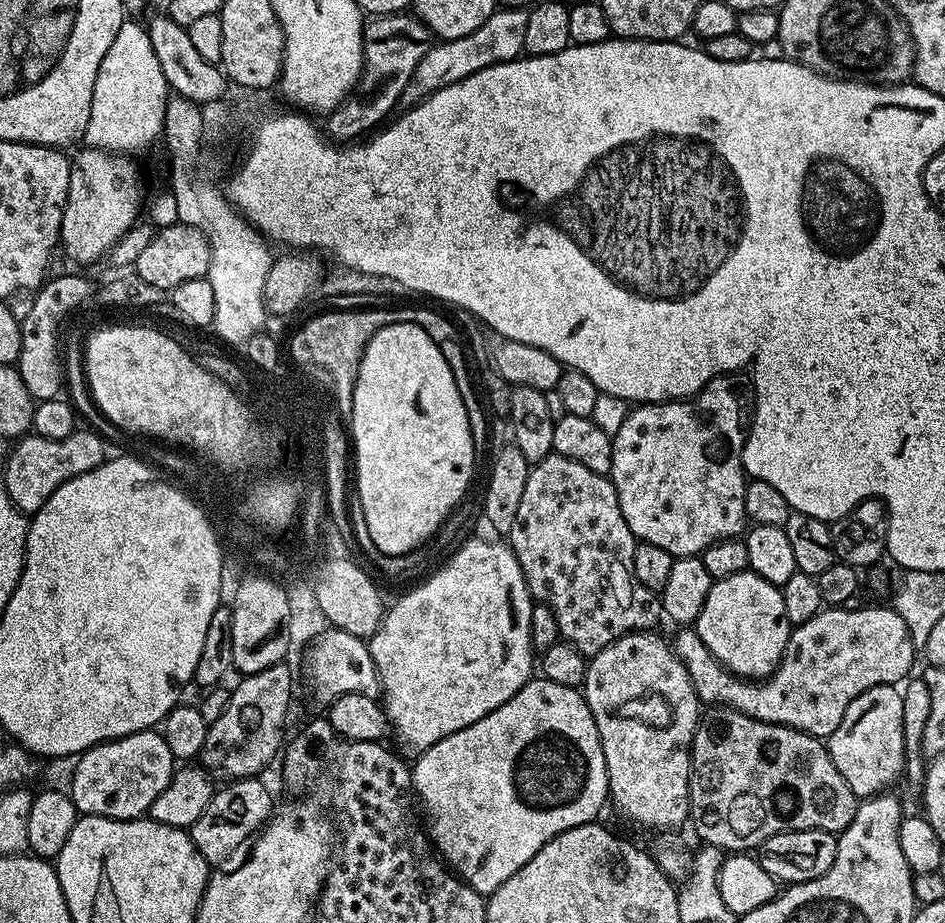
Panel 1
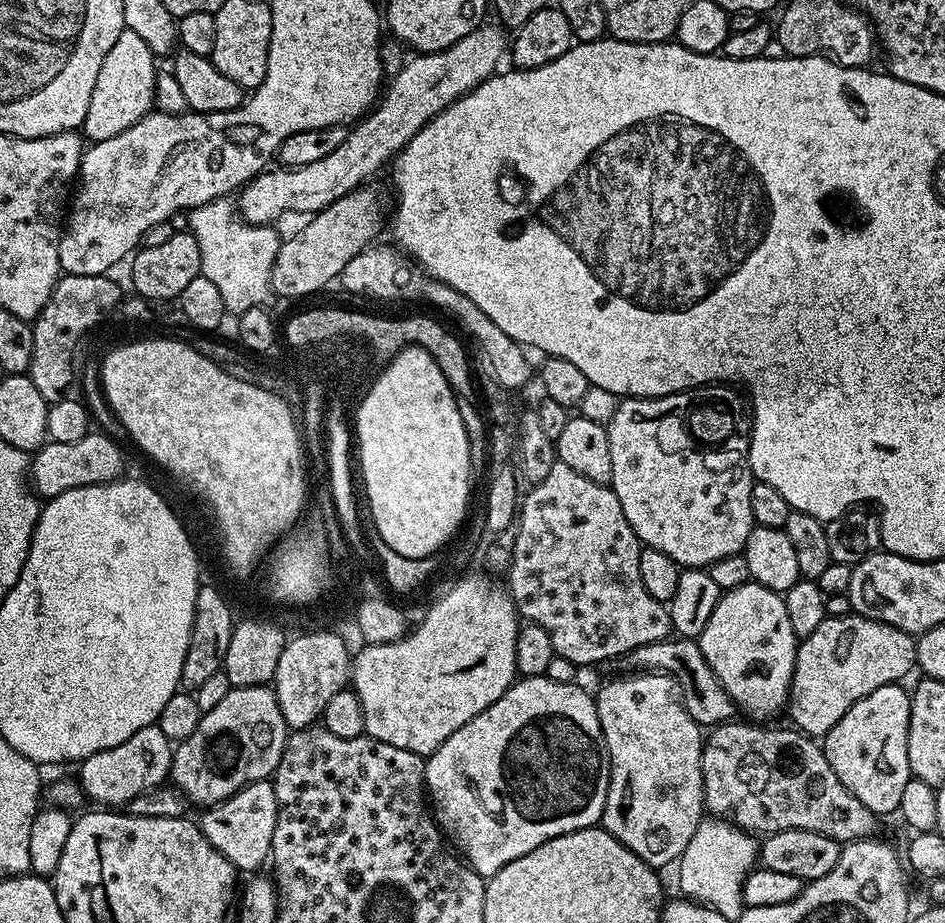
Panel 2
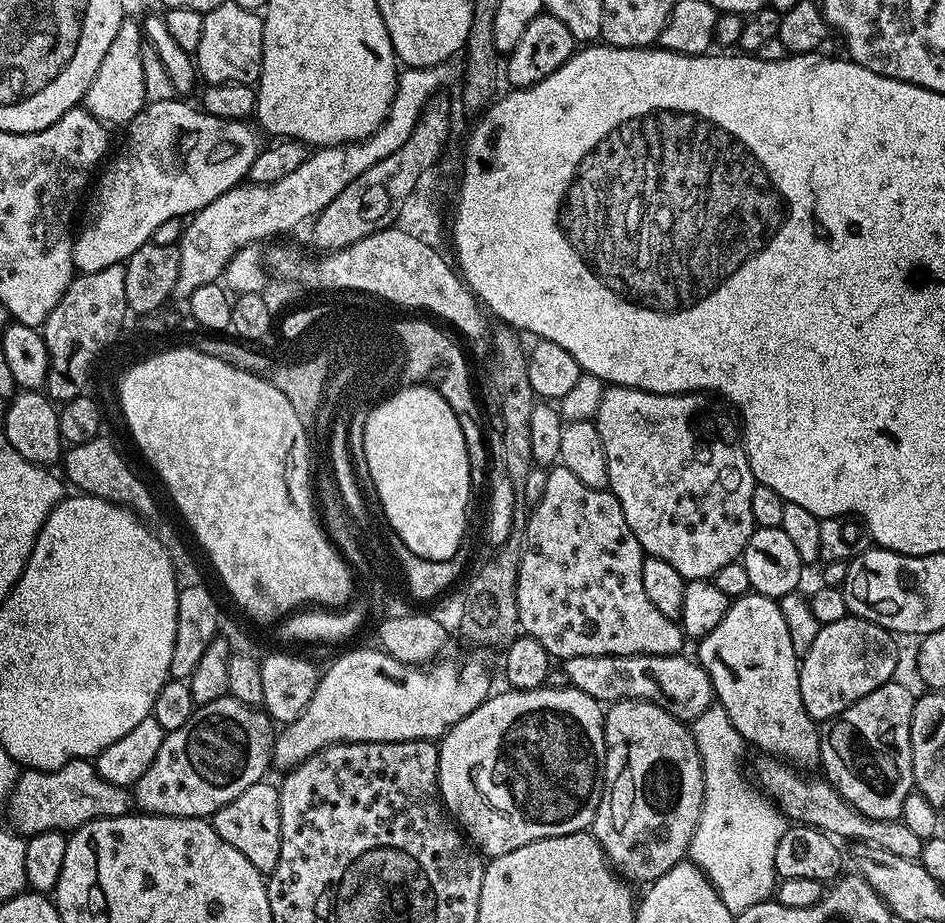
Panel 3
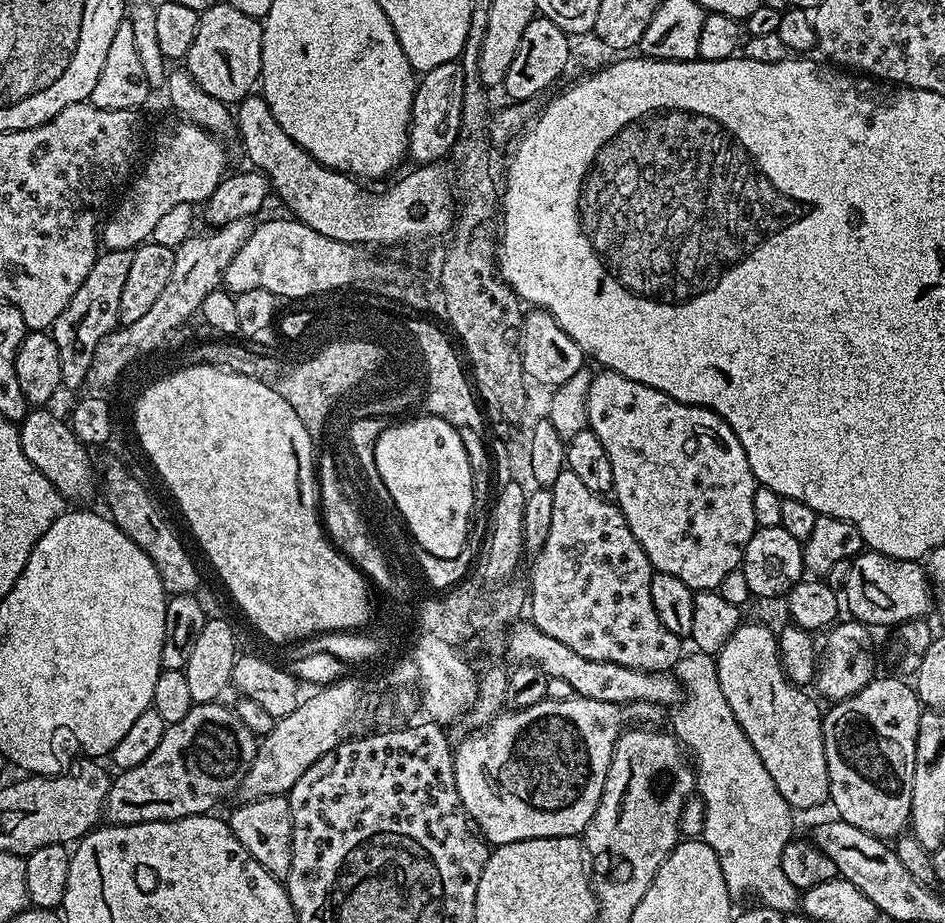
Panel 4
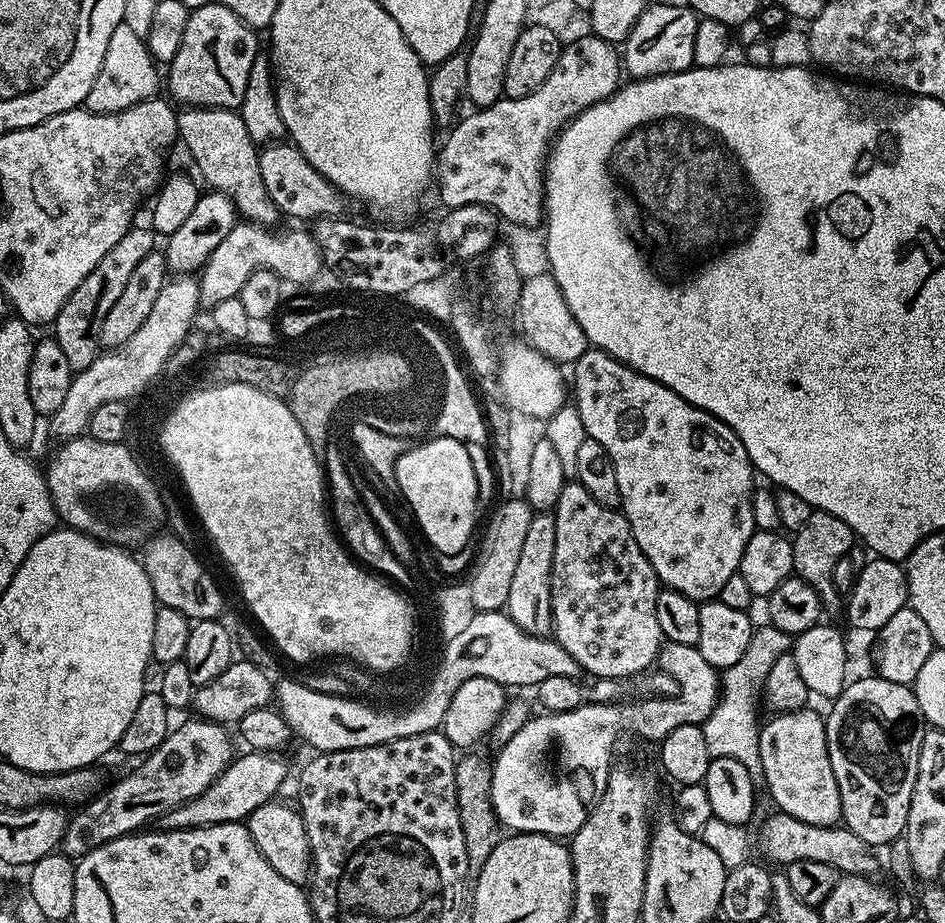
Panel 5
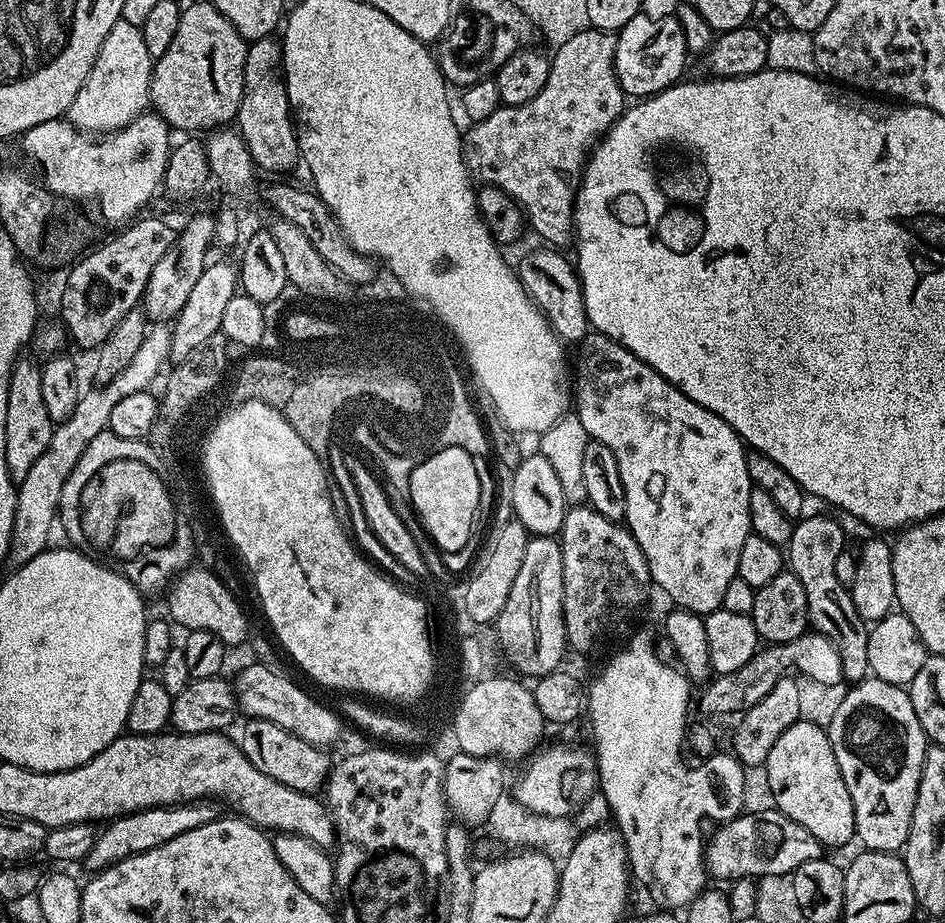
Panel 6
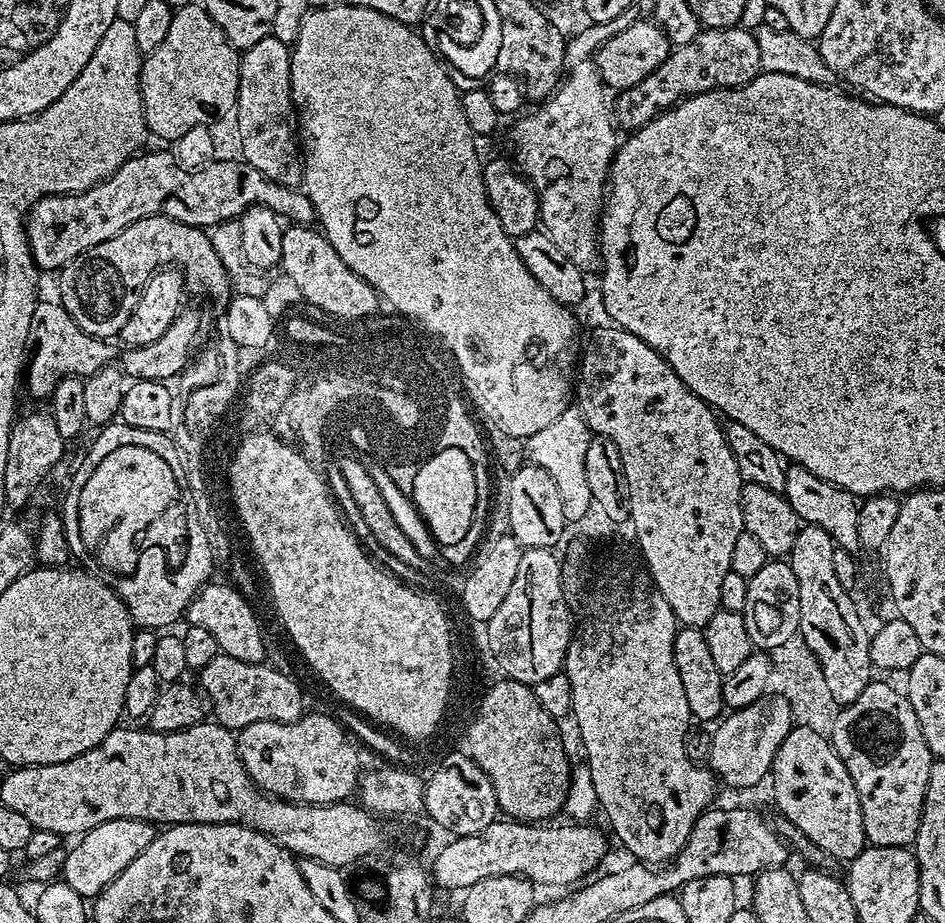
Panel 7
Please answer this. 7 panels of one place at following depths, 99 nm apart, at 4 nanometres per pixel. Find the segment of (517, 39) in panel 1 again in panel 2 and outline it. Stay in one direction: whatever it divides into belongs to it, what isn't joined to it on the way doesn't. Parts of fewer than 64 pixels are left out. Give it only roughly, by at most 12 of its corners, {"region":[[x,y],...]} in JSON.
{"region":[[481,23],[405,59],[327,158],[261,171],[247,224],[315,214],[371,181],[489,80],[510,36]]}

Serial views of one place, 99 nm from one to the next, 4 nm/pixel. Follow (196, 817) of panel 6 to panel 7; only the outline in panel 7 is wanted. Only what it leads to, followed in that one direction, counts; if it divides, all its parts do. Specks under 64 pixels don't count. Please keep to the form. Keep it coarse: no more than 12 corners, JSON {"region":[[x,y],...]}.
{"region":[[118,818],[68,848],[63,883],[95,898],[154,842],[155,824]]}

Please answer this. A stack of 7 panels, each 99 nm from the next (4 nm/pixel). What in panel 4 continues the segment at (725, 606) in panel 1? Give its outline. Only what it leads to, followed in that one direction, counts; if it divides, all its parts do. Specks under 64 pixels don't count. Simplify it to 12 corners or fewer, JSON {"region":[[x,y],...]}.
{"region":[[741,623],[716,673],[778,794],[829,799],[824,725],[778,636]]}

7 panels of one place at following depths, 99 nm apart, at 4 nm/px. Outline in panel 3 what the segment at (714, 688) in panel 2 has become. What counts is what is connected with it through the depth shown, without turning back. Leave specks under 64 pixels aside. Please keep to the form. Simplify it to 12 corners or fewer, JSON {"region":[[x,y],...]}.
{"region":[[582,654],[569,685],[611,706],[645,700],[691,722],[712,707],[688,654]]}

